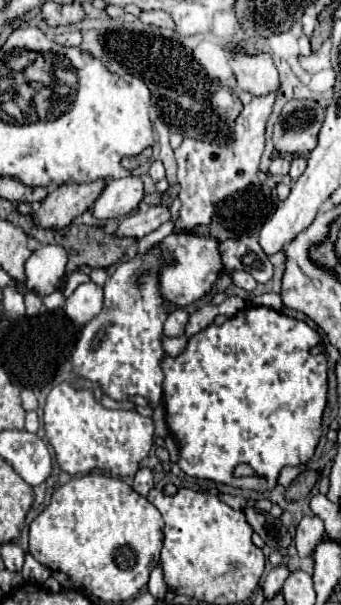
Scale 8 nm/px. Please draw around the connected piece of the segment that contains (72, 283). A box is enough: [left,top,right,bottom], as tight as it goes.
[63,271,89,297]

